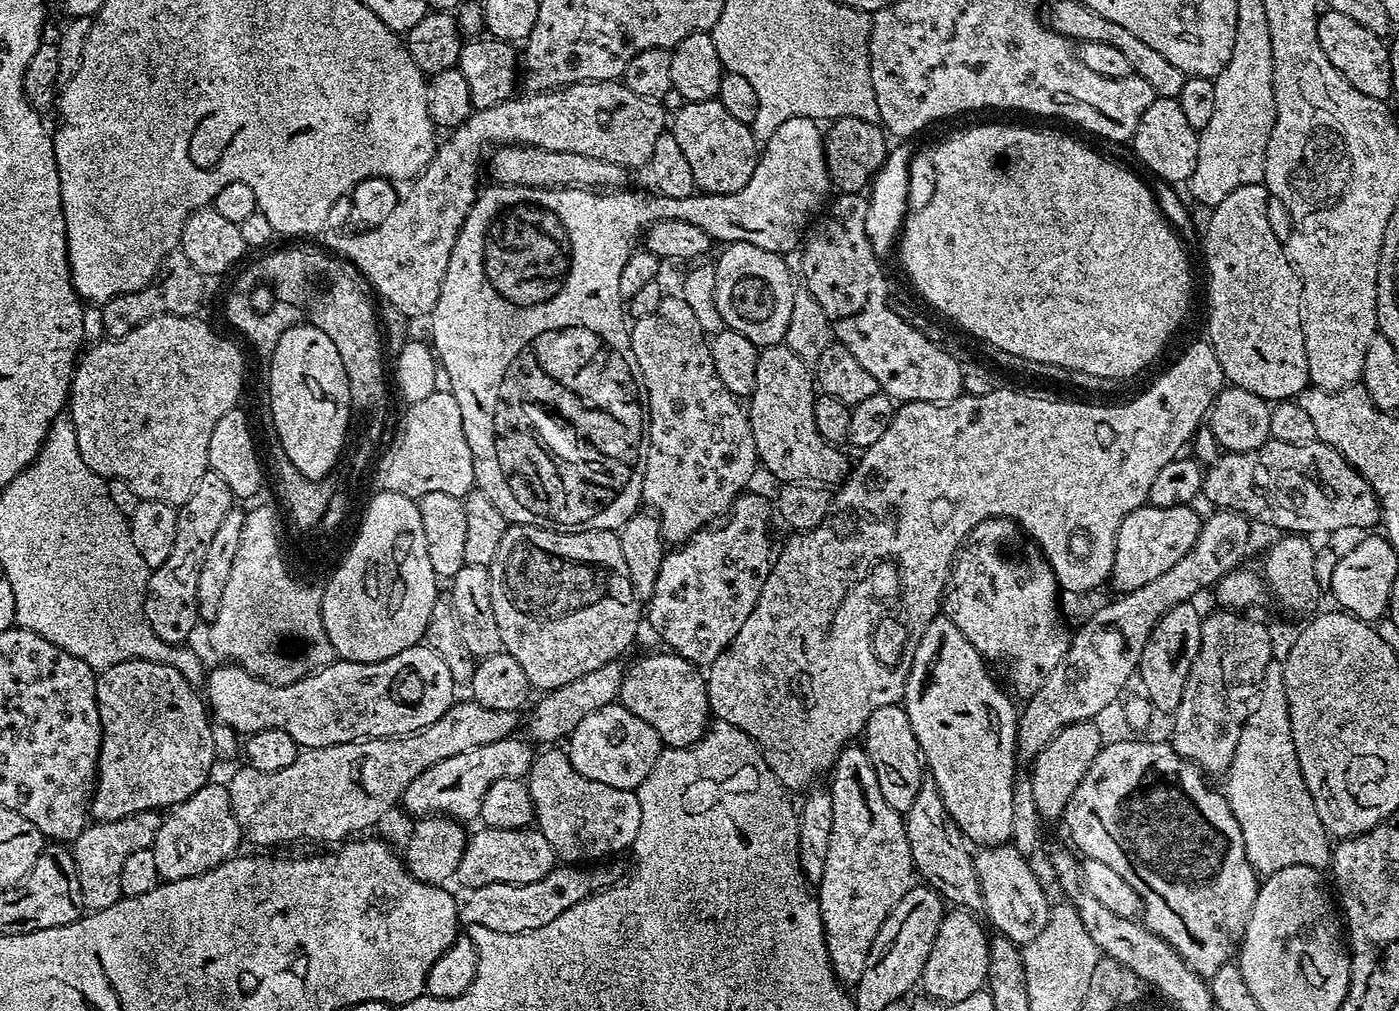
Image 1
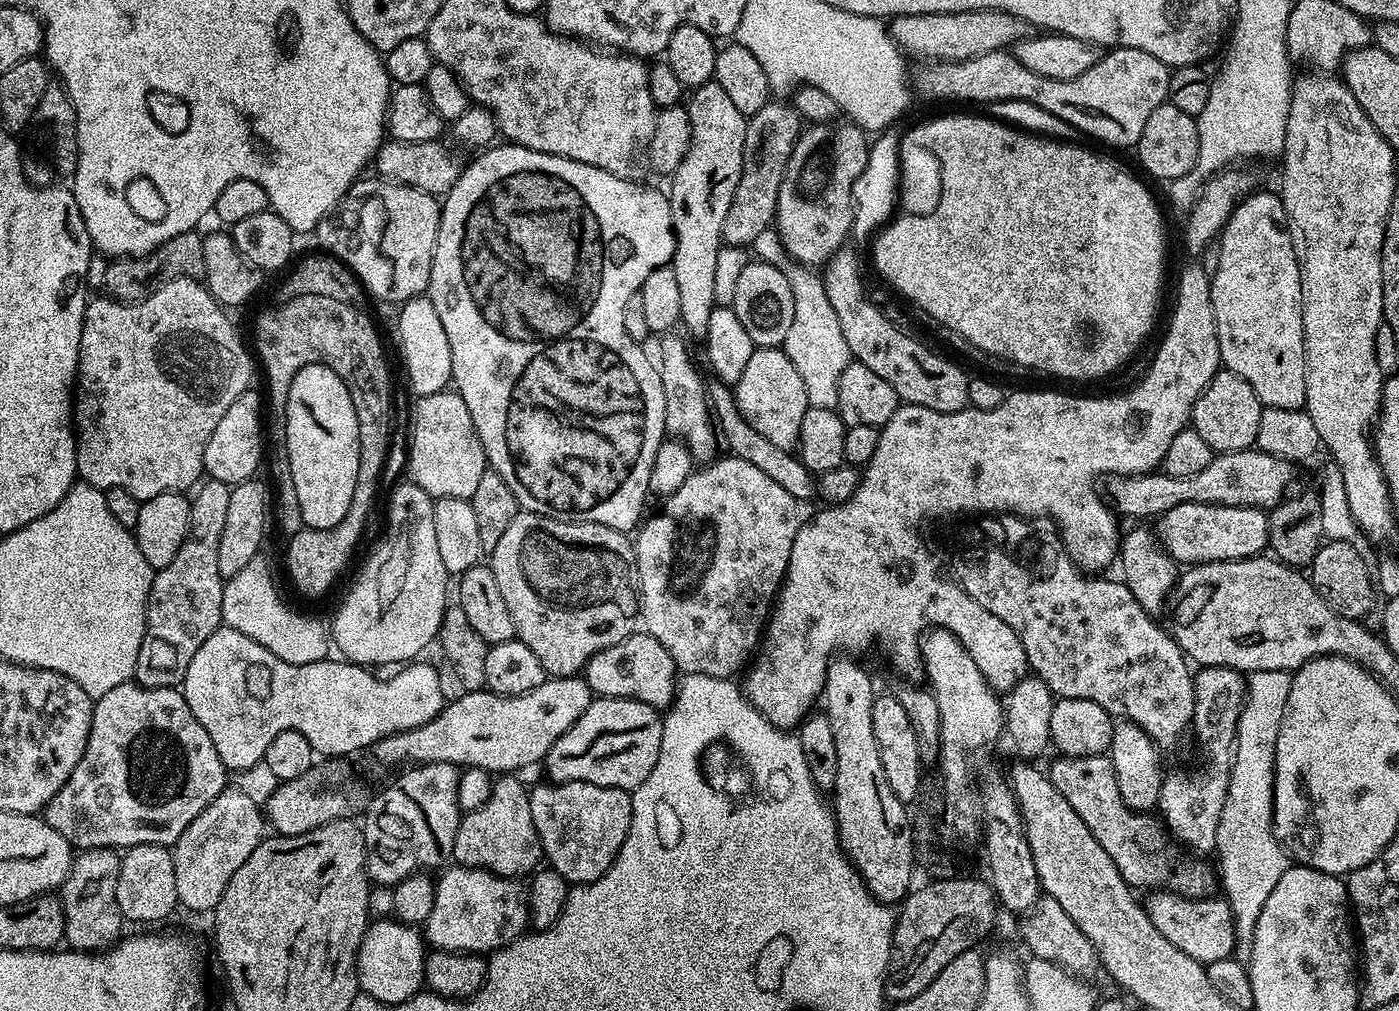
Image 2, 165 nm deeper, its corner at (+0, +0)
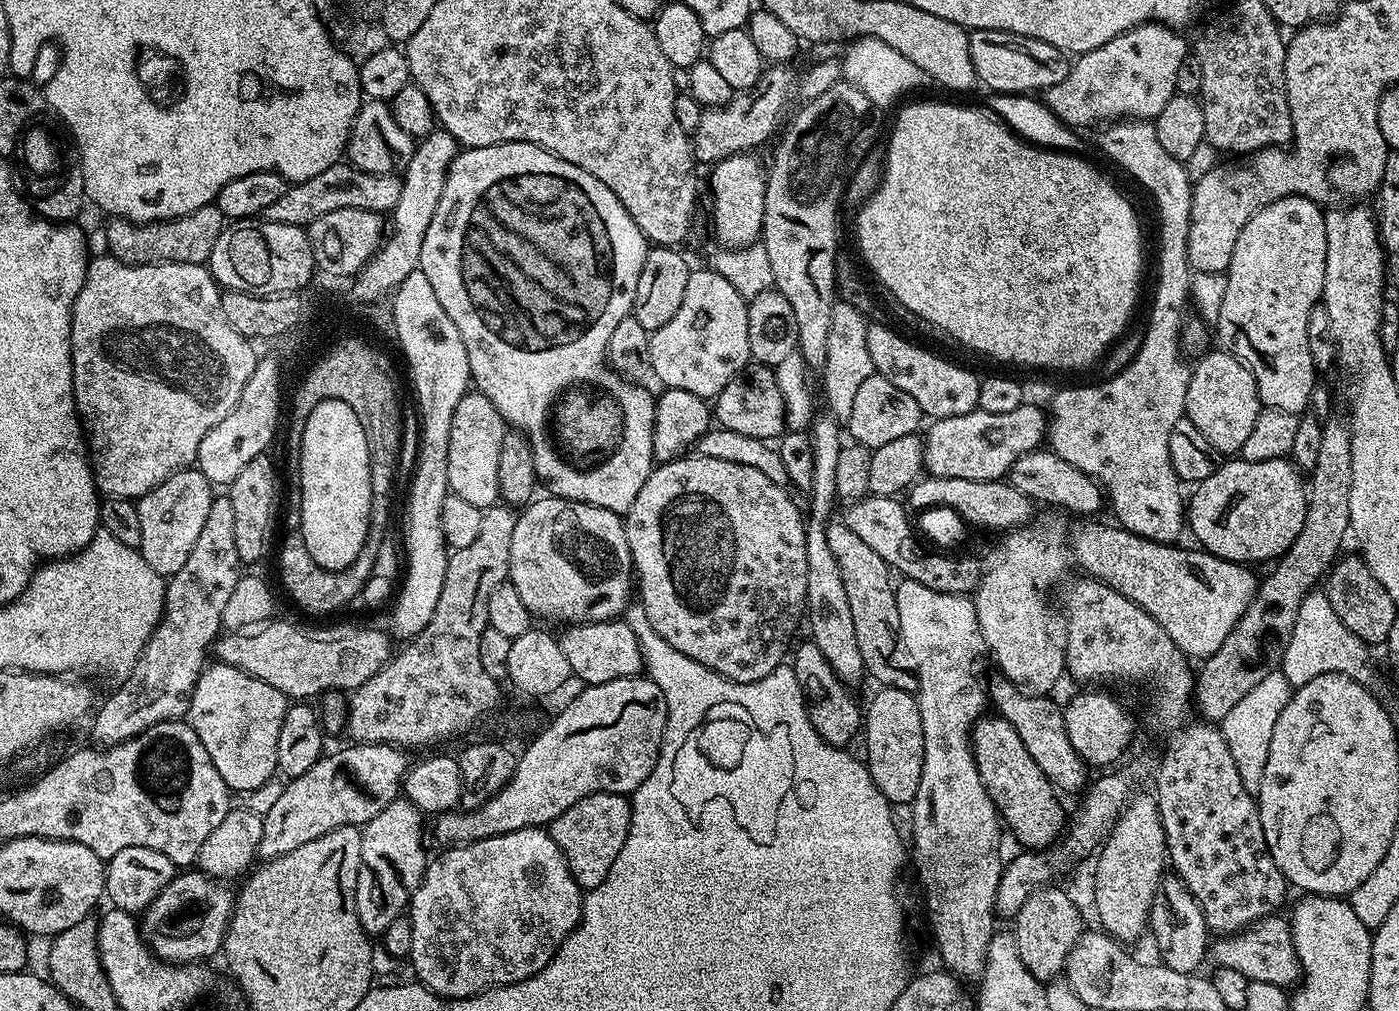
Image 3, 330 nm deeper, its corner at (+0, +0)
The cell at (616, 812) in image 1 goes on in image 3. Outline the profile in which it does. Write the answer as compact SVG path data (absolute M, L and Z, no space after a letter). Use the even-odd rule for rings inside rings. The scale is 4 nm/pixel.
M595 792L570 806L546 830L554 838L558 850L566 858L570 866L570 874L574 882L578 882L581 890L598 886L610 874L610 866L614 866L614 858L618 858L618 850L622 850L622 842L626 842L626 834L630 830L630 814L632 806L627 795L618 792Z

